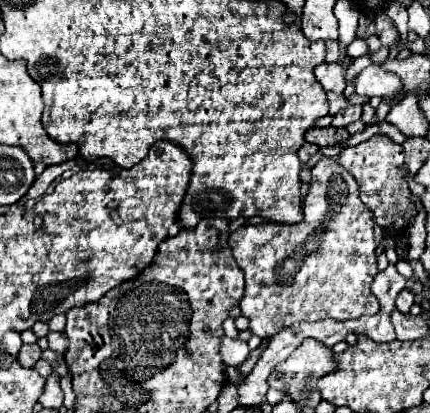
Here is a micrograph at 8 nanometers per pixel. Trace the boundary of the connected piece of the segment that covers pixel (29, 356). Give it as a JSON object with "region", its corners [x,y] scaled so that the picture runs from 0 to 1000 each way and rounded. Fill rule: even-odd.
{"region":[[[86,833],[49,838],[49,847],[44,847],[44,881],[49,881],[49,886],[77,891],[91,867],[95,867],[95,843],[91,843]]]}

